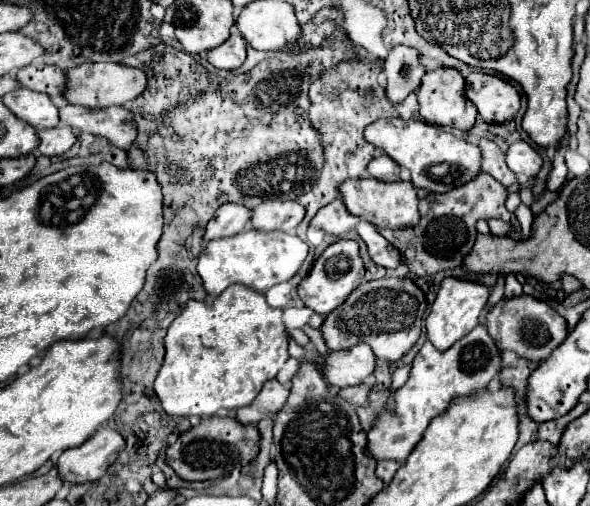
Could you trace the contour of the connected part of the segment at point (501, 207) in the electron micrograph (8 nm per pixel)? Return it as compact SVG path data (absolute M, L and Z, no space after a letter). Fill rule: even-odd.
M481 172L475 180L449 190L445 194L429 194L427 198L419 200L419 214L421 220L417 226L401 228L401 230L379 230L399 252L403 264L409 268L411 276L425 276L435 274L439 270L451 270L463 264L463 258L471 252L475 242L475 222L477 220L491 220L499 218L515 232L519 232L517 218L505 208L507 188L493 180L489 174Z

